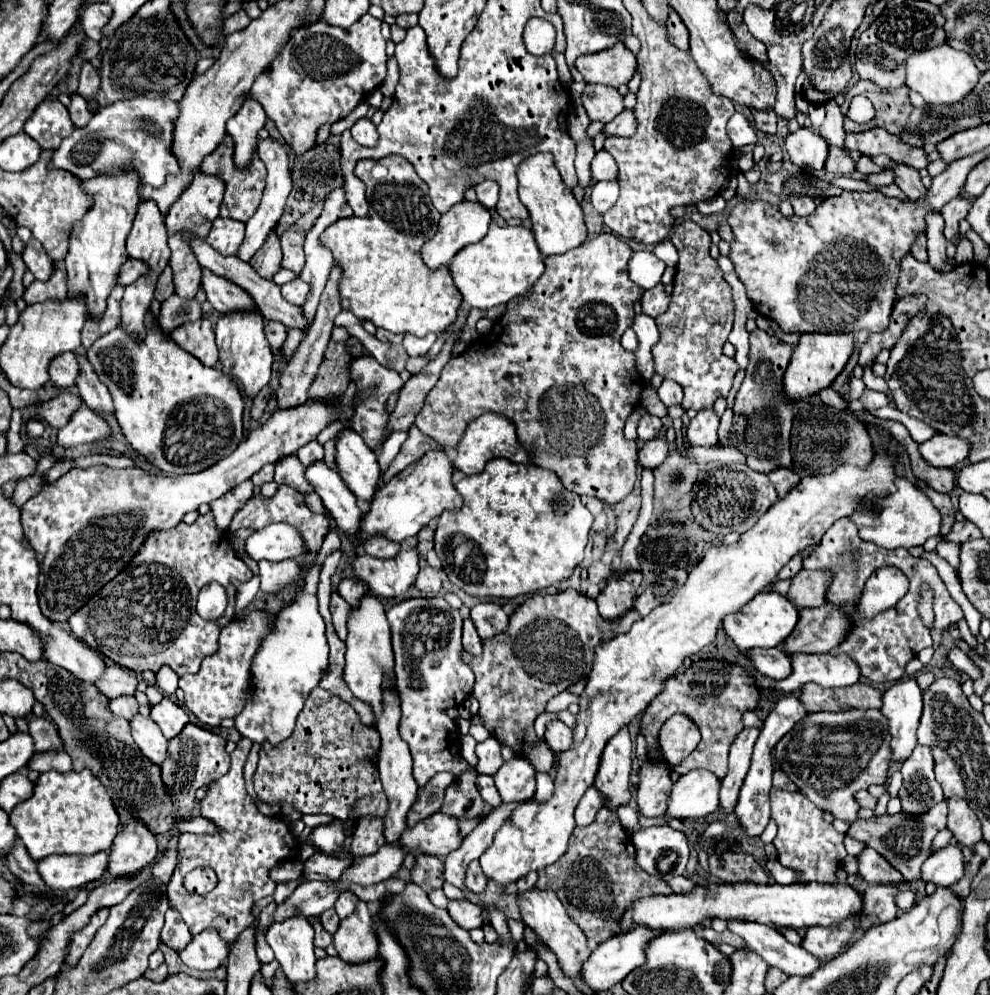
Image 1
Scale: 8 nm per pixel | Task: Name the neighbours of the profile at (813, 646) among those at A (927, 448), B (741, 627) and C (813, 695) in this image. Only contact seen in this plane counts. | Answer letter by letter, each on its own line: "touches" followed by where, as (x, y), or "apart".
A: apart
B: touches (793, 630)
C: apart

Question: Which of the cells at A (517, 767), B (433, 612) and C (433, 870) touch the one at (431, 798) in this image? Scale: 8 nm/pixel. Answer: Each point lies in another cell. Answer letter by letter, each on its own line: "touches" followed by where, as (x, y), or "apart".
A: apart
B: touches (437, 774)
C: apart

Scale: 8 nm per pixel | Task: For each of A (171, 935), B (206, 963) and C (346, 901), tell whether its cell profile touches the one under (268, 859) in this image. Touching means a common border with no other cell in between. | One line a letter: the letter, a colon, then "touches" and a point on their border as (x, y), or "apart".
A: touches (182, 919)
B: touches (215, 931)
C: apart

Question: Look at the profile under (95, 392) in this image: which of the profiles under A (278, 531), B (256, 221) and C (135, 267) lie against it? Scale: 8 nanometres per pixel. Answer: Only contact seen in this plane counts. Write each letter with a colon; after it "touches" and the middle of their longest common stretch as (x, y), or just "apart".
A: apart
B: apart
C: apart

